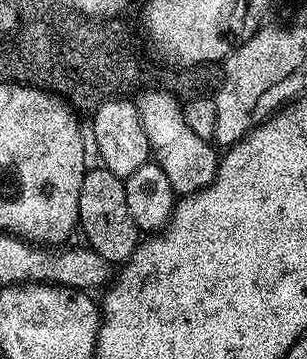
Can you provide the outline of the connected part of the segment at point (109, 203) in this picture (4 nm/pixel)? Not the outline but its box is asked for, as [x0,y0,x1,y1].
[78,166,141,266]

